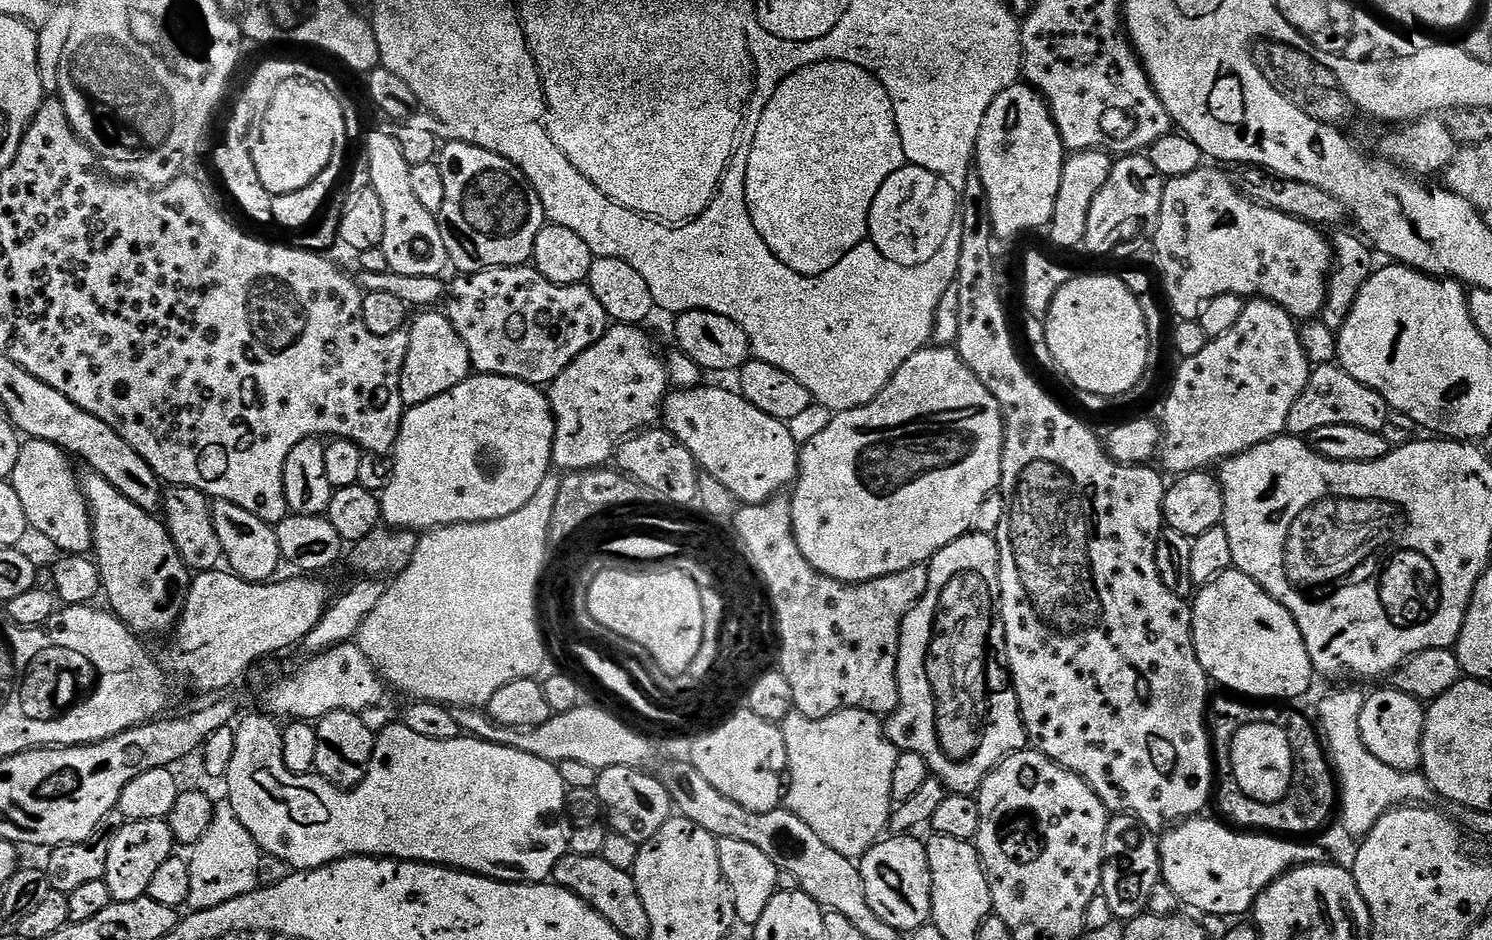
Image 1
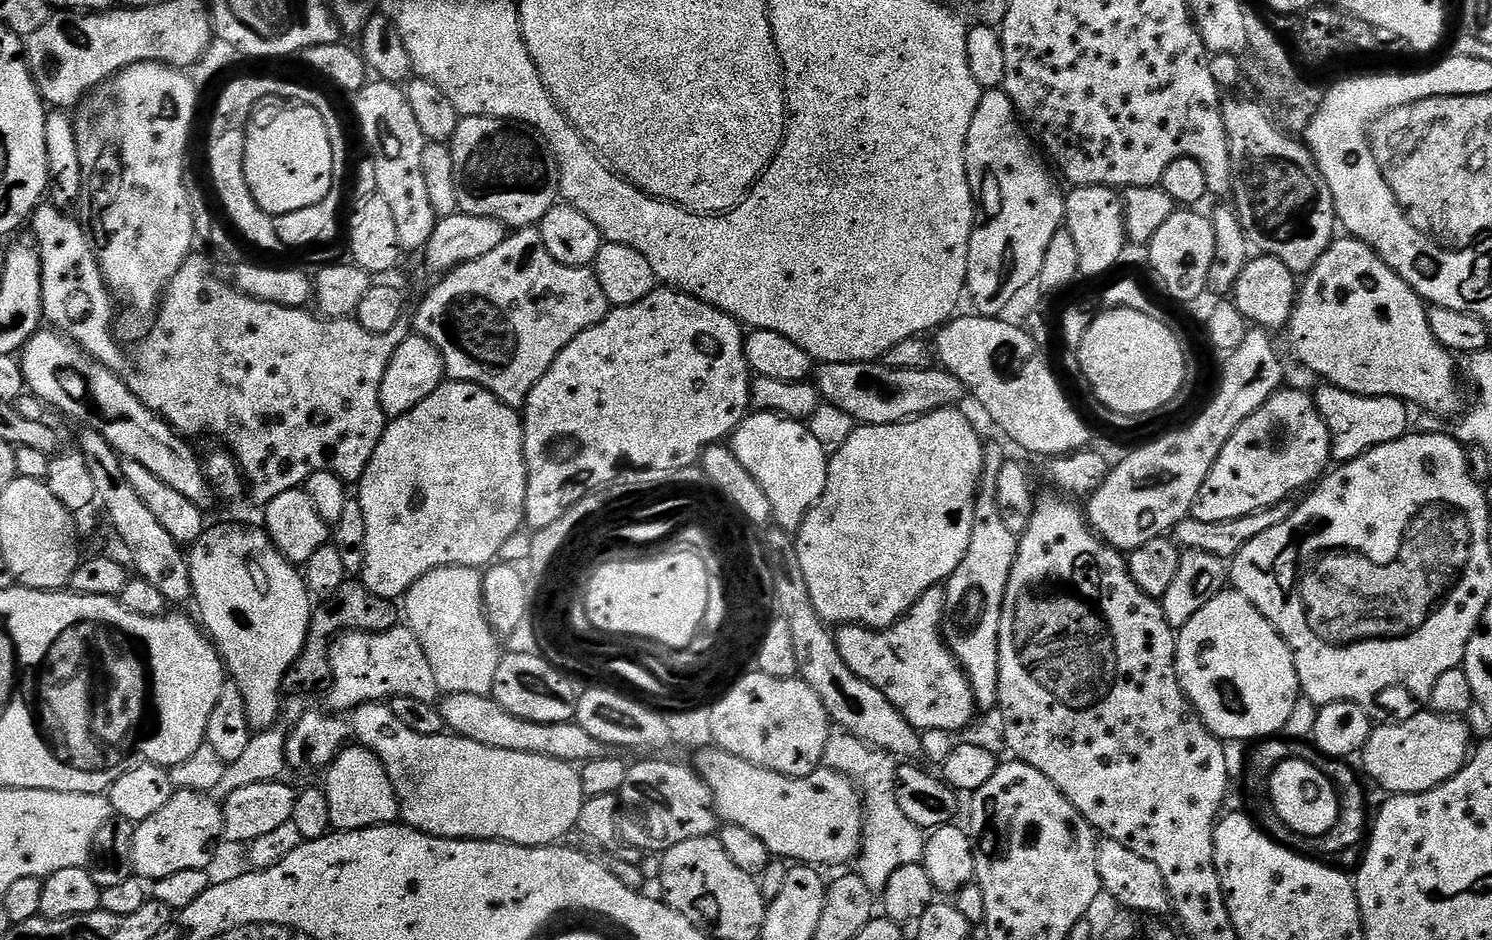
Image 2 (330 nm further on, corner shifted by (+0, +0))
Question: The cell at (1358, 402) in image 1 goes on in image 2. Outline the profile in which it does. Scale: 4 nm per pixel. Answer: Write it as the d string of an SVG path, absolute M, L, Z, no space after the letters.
M1321 383L1322 386L1314 392L1316 406L1319 408L1322 418L1332 435L1332 460L1347 462L1358 458L1363 452L1369 452L1371 448L1382 446L1386 442L1400 440L1409 431L1408 411L1409 405L1397 396L1359 396L1350 390L1340 388L1337 384Z

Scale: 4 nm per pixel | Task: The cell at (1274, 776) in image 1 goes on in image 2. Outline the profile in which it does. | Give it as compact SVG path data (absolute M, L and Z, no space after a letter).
M1285 759L1272 771L1267 798L1282 822L1305 838L1322 838L1340 821L1340 793L1332 779L1311 759Z

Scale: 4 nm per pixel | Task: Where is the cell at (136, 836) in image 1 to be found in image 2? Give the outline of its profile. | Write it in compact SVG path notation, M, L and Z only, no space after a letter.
M173 791L170 802L135 825L132 867L135 875L149 882L179 874L182 870L205 869L224 840L224 809L206 792Z

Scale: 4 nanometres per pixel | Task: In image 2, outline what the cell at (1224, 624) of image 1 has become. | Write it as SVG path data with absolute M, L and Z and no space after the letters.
M1235 590L1218 593L1186 622L1186 626L1178 629L1176 673L1200 721L1225 742L1259 742L1283 733L1286 718L1290 718L1290 710L1294 710L1294 702L1301 695L1300 679L1288 643L1280 637L1275 626Z

